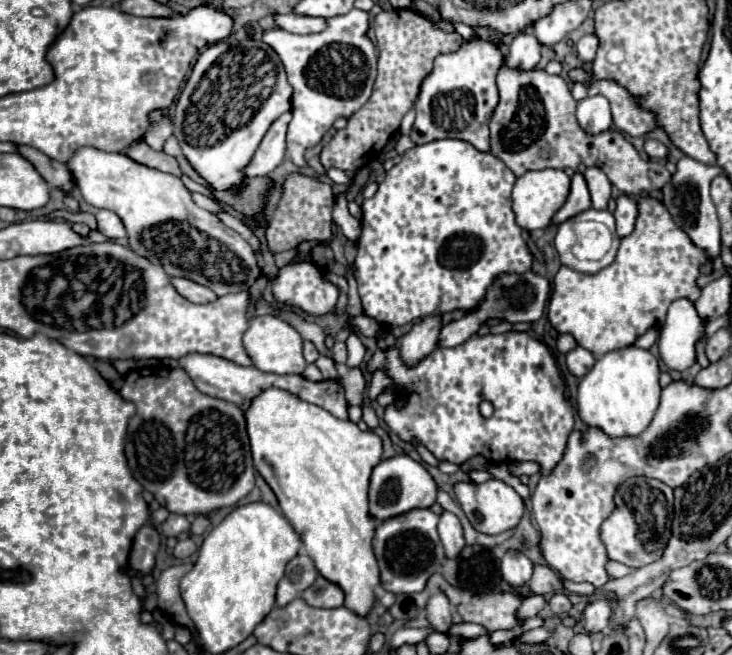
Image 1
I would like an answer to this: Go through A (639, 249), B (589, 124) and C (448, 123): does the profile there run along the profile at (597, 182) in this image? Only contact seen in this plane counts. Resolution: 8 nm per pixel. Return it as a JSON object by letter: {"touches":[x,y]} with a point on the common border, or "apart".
{"A":"apart","B":"apart","C":"apart"}

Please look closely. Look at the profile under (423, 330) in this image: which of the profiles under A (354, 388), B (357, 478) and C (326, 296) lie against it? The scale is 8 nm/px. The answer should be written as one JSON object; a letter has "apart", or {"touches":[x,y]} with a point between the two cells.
{"A":"apart","B":"apart","C":"apart"}

